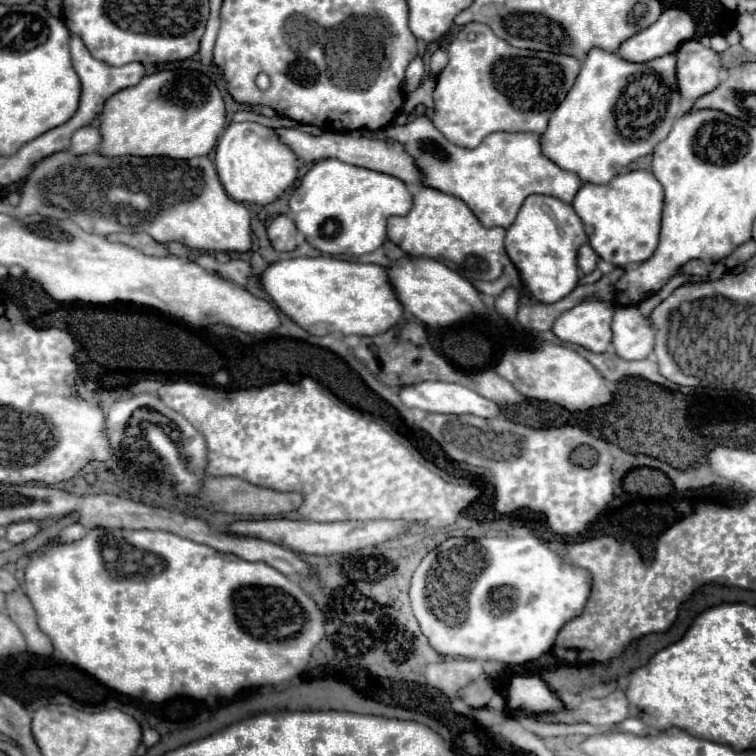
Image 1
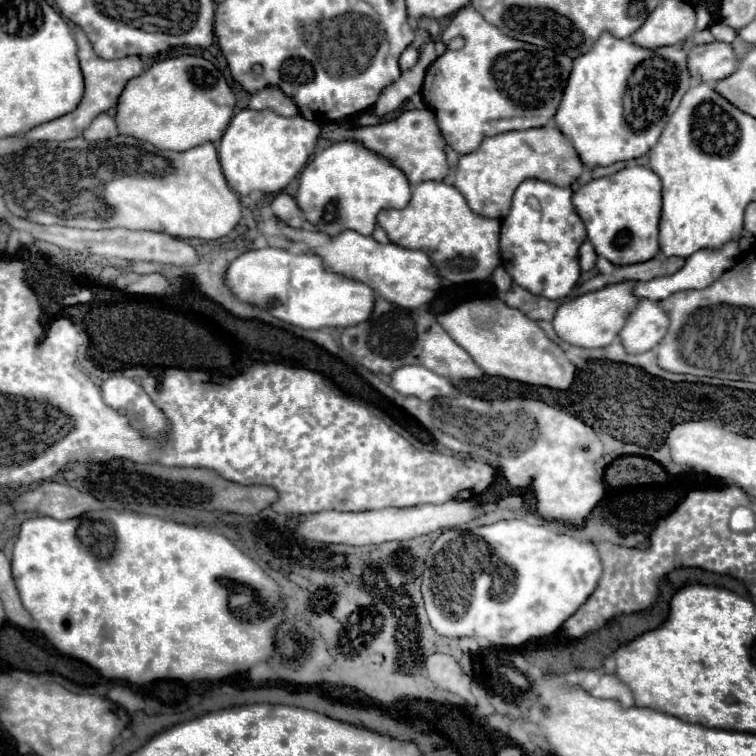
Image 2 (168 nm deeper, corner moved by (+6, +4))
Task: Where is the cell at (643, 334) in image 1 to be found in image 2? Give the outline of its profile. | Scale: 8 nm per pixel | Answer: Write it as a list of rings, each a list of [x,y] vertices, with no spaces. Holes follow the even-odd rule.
[[[640,300],[618,336],[628,354],[642,354],[652,350],[664,338],[666,330],[668,314],[662,310],[660,302]]]

